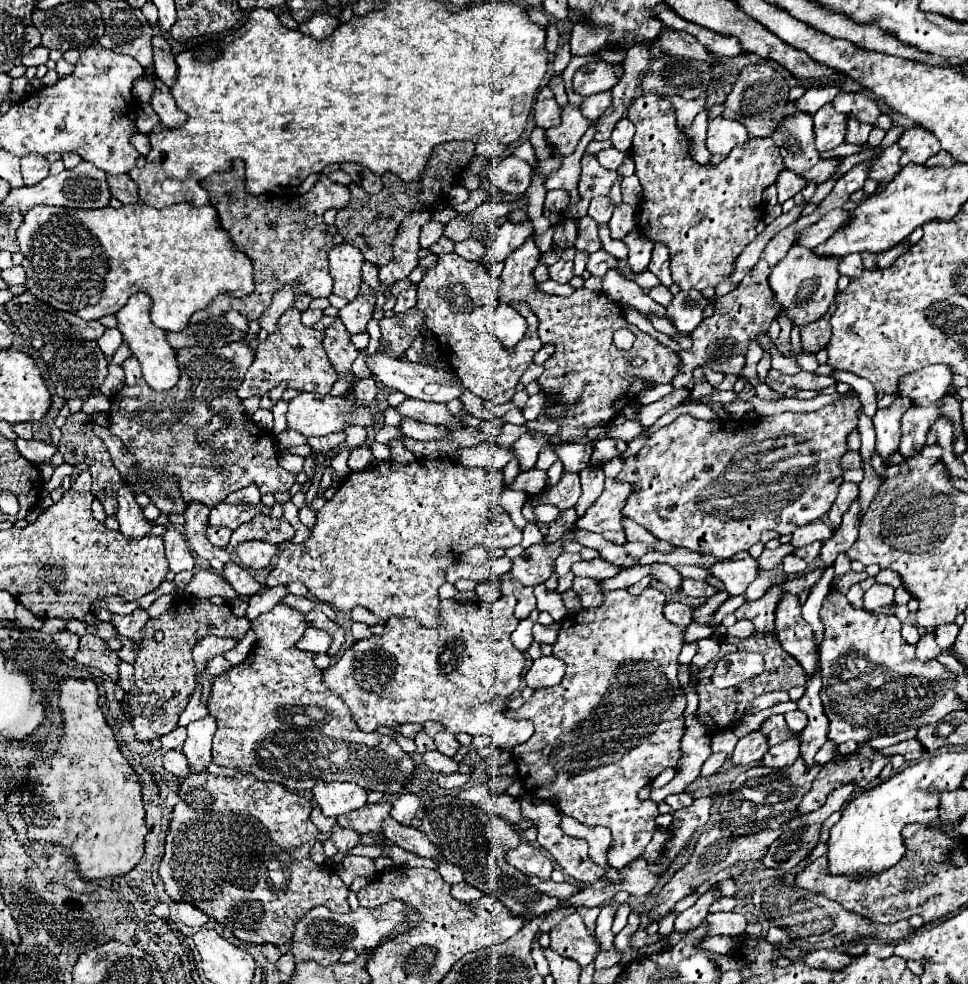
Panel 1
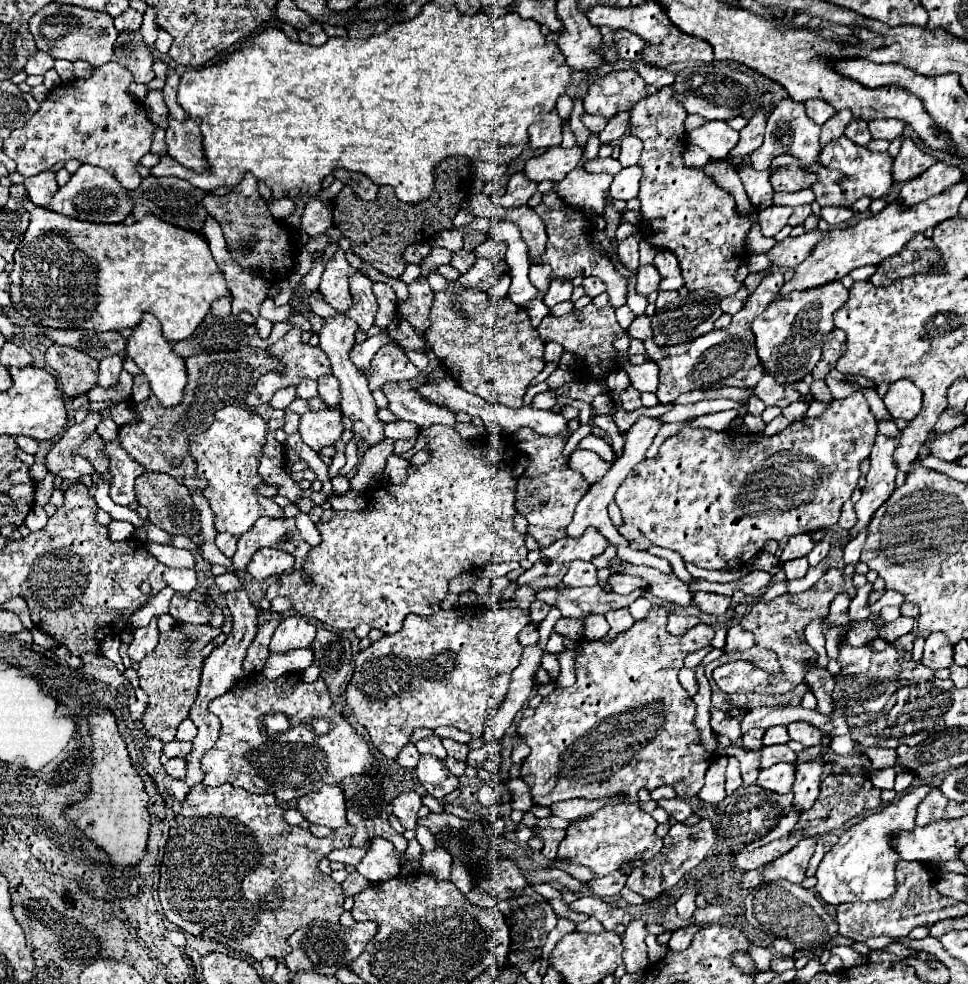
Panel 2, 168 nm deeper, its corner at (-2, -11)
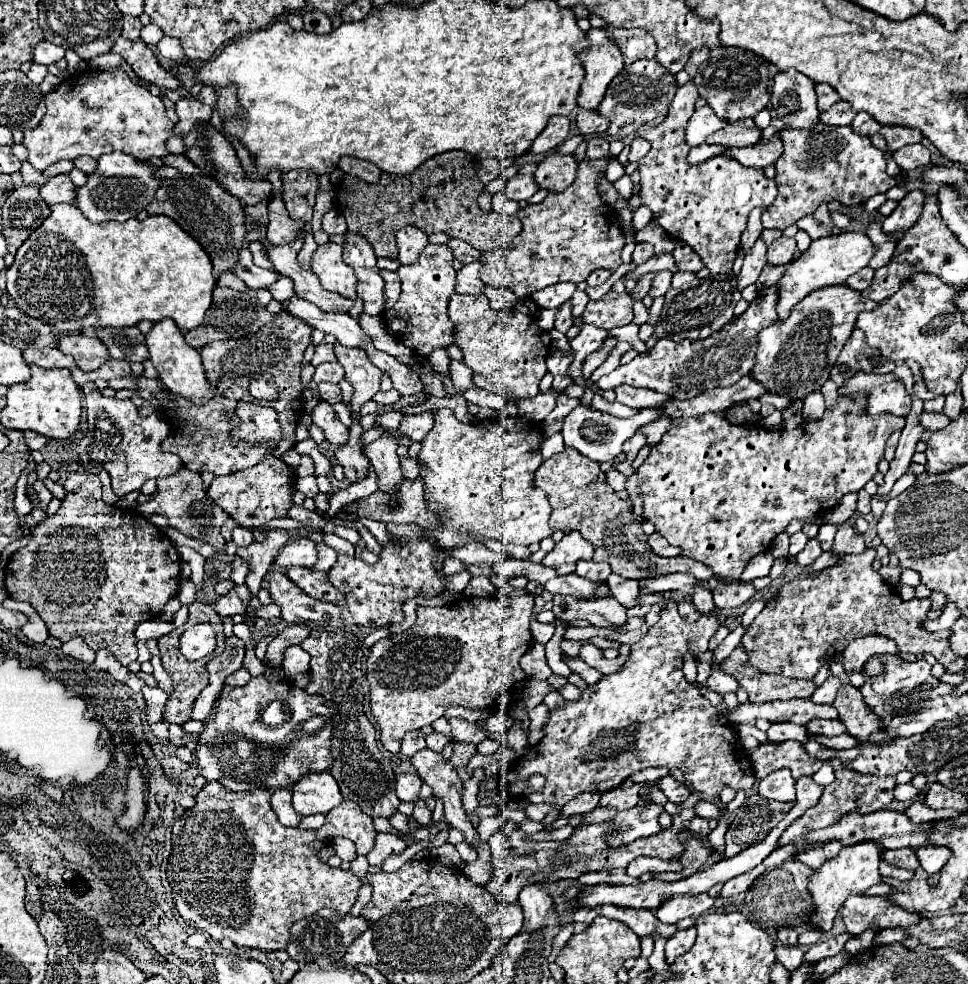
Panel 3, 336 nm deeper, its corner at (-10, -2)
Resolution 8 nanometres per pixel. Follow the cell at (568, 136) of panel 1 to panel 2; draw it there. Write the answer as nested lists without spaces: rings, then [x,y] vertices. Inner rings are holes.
[[[578,146],[574,148],[548,148],[544,154],[532,158],[526,162],[524,174],[528,180],[532,182],[542,182],[542,180],[550,180],[550,182],[560,182],[564,180],[564,176],[576,168],[578,160],[582,156],[582,150]]]

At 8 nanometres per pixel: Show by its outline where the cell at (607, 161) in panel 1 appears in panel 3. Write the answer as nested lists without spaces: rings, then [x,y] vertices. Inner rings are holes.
[[[592,137],[588,139],[588,151],[586,151],[588,159],[614,159],[608,151],[608,141],[604,137]]]

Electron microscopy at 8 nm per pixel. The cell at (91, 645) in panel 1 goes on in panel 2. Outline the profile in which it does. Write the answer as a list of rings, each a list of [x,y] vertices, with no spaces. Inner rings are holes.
[[[86,652],[86,654],[82,654],[80,658],[82,658],[82,662],[84,662],[82,670],[84,670],[86,674],[90,674],[90,676],[94,676],[96,680],[100,680],[100,682],[116,688],[118,692],[122,692],[122,694],[126,694],[126,696],[130,696],[130,694],[134,692],[134,688],[130,686],[130,682],[114,668],[114,664],[112,664],[106,656],[98,656],[98,654]]]

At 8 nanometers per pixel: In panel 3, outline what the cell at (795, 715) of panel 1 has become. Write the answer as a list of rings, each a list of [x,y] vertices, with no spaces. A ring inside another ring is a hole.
[[[814,719],[812,723],[806,725],[806,729],[808,729],[810,735],[826,735],[826,737],[846,733],[844,723],[840,723],[838,719],[834,719],[834,721],[828,721],[828,719]]]

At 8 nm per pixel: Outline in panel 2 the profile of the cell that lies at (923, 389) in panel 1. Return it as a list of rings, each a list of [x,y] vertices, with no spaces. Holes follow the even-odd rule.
[[[908,380],[894,382],[882,400],[894,418],[914,420],[922,408],[922,392]]]

